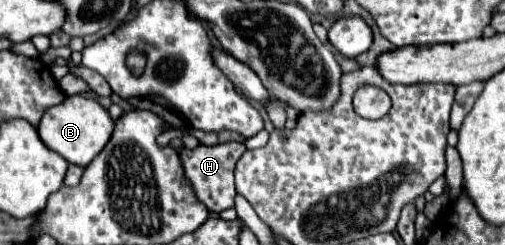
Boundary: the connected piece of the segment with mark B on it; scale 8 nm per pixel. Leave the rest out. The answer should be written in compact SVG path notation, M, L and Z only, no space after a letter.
M80 94L66 96L62 104L46 110L38 126L38 134L42 142L50 150L64 156L70 164L78 164L78 166L88 166L106 146L112 132L114 132L114 120L110 118L110 114L96 100L84 98Z

